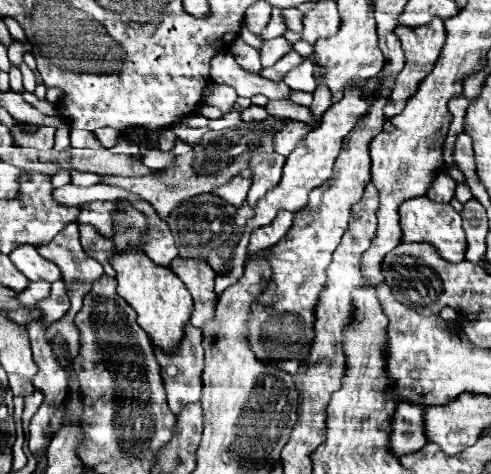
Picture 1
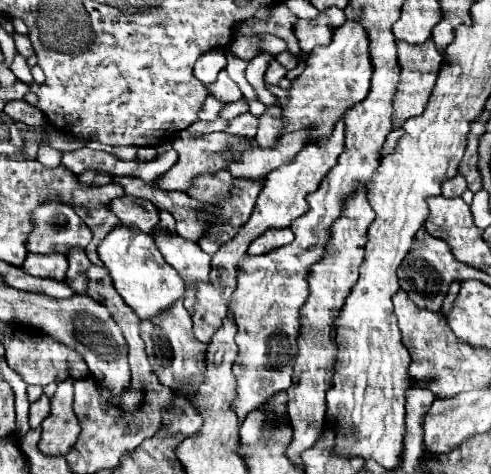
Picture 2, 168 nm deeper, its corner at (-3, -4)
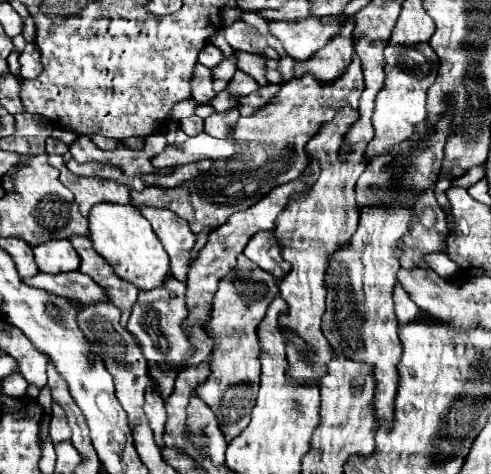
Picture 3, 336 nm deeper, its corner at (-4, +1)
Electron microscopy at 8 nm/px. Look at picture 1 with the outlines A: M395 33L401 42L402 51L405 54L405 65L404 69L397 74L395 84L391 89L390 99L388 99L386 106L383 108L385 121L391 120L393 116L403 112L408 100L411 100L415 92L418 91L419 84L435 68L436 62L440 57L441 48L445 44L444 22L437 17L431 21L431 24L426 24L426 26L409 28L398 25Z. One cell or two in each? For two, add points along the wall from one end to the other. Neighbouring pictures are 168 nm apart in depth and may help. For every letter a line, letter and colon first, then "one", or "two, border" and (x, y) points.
A: one

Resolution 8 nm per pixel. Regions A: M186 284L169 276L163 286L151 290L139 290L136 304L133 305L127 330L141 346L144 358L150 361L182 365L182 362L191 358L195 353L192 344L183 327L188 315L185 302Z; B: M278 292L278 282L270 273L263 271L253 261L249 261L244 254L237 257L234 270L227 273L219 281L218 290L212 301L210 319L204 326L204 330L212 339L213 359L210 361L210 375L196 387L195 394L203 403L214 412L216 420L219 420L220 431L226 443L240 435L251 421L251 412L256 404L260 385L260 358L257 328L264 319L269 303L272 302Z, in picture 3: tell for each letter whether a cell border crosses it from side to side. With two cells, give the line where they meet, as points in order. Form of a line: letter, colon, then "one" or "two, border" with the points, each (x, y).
A: one
B: one

